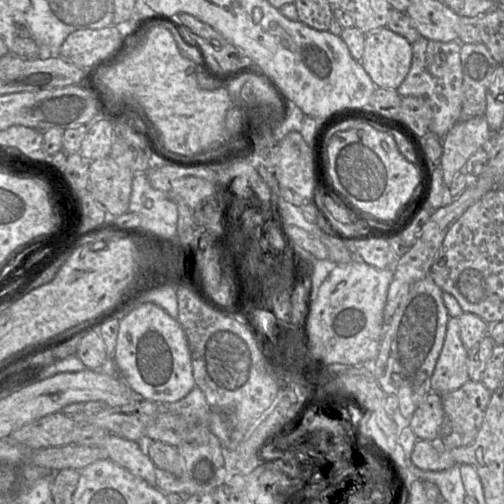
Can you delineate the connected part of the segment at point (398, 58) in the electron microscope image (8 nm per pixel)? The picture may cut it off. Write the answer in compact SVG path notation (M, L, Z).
M387 27L366 34L364 52L359 61L378 88L397 90L409 73L412 63L412 44Z

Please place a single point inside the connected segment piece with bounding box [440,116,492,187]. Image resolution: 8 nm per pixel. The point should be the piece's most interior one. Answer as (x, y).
(466, 137)

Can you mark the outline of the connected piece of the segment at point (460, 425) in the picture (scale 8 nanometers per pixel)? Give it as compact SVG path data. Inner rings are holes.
M472 380L454 391L441 394L444 412L451 422L451 433L441 437L447 449L467 446L475 440L491 395L481 381Z

